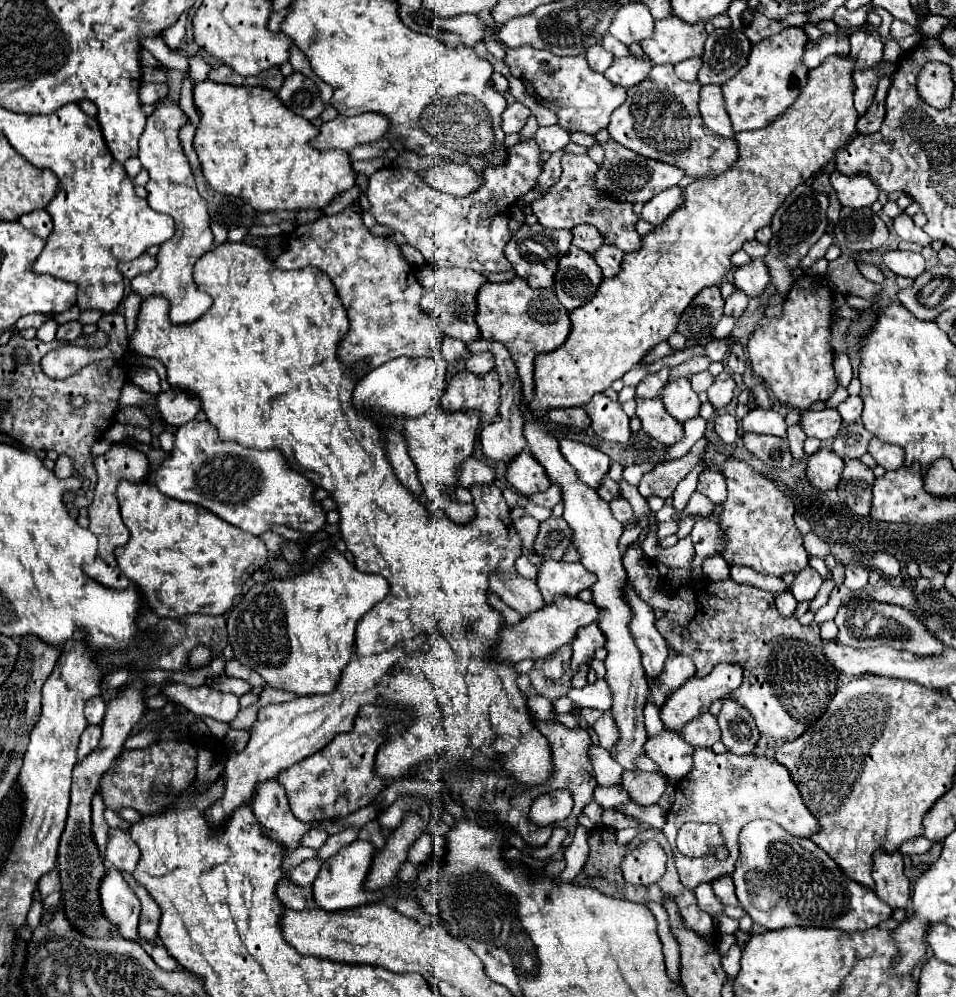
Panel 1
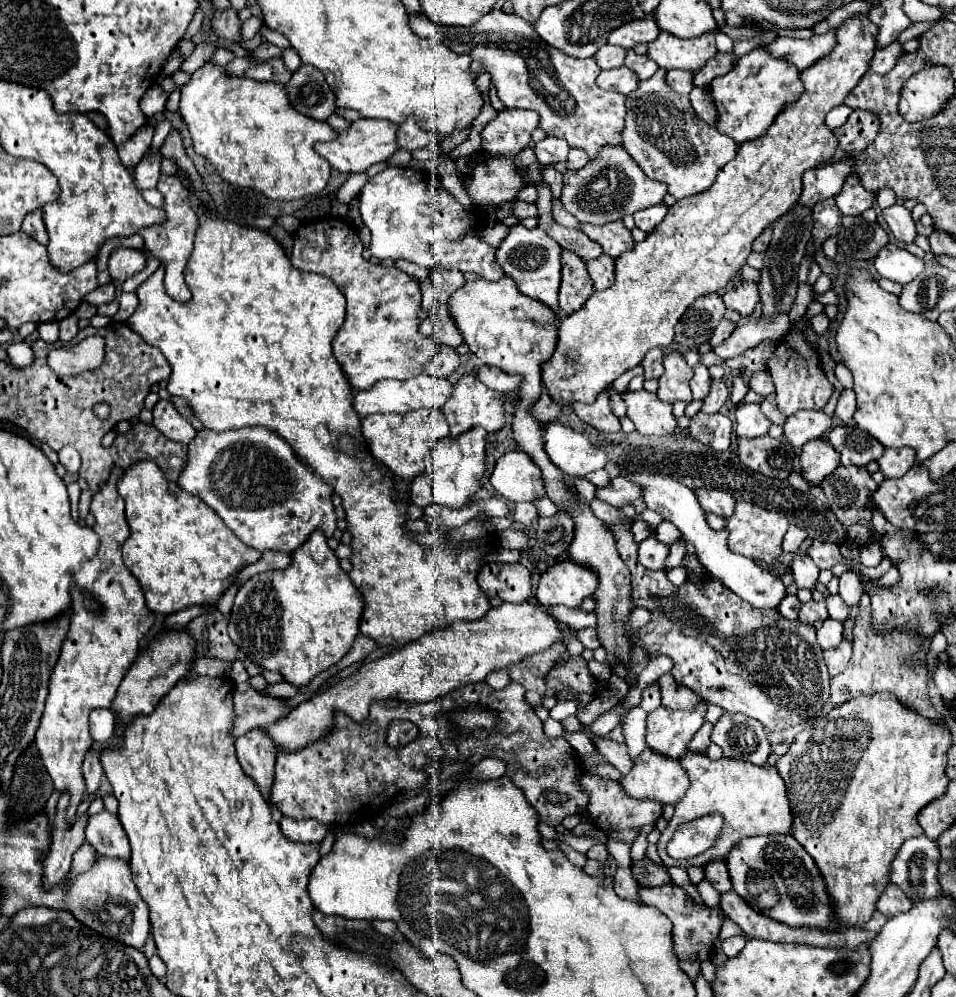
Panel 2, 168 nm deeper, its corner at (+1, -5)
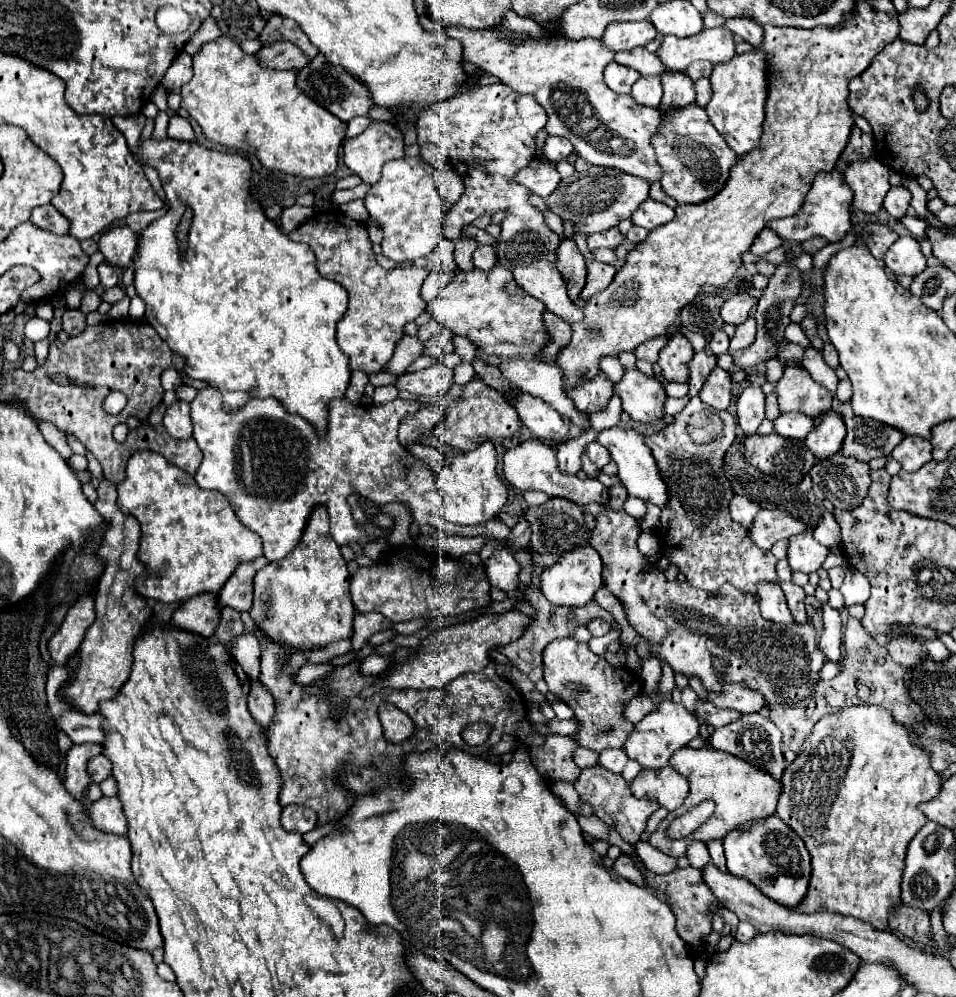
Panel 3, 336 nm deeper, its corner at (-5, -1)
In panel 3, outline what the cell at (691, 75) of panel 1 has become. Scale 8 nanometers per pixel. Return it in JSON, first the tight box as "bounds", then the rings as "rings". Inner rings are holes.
{"bounds":[661,72,695,110],"rings":[[[665,72],[663,78],[663,98],[661,98],[661,110],[669,110],[669,108],[683,108],[687,104],[695,102],[695,90],[693,90],[693,82],[679,74],[679,72]]]}

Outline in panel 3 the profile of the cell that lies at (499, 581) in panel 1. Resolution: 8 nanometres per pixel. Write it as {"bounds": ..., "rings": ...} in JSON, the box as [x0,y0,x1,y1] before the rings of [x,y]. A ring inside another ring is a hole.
{"bounds":[479,540,521,592],"rings":[[[489,540],[479,550],[479,556],[481,556],[481,562],[485,566],[491,586],[503,592],[511,592],[517,588],[517,576],[519,576],[521,566],[505,546],[501,546],[497,540]]]}

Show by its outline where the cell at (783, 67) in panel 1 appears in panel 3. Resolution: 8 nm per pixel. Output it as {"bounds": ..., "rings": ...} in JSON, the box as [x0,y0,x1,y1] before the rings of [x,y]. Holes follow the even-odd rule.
{"bounds":[705,50,767,158],"rings":[[[761,50],[747,54],[737,54],[729,62],[717,64],[711,74],[713,96],[705,106],[707,116],[715,130],[725,138],[727,146],[741,158],[743,154],[755,150],[761,138],[761,124],[765,118],[765,98],[767,98],[767,62]]]}

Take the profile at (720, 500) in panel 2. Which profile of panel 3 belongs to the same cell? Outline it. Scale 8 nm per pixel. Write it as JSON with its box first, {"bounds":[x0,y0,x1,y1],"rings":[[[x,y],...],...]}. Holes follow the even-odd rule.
{"bounds":[729,496,759,528],"rings":[[[735,496],[729,504],[729,510],[731,510],[731,518],[735,522],[739,522],[743,528],[751,528],[751,520],[755,520],[757,512],[759,512],[759,504],[745,498],[745,496]]]}

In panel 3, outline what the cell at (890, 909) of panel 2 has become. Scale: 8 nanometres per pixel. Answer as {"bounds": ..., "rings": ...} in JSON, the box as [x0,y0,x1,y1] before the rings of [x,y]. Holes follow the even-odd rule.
{"bounds":[889,904,931,948],"rings":[[[903,904],[897,914],[891,914],[889,928],[905,938],[911,938],[917,948],[923,948],[923,944],[931,944],[931,932],[927,932],[929,916],[907,904]]]}

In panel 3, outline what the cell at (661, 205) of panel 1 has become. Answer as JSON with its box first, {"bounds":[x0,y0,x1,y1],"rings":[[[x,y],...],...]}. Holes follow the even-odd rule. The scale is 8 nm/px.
{"bounds":[631,198,675,230],"rings":[[[647,198],[641,204],[641,208],[631,216],[631,222],[633,222],[633,226],[641,226],[641,228],[647,228],[647,230],[653,230],[653,228],[665,224],[667,220],[671,220],[673,216],[675,216],[673,208],[669,208],[663,202],[655,202],[655,200]]]}

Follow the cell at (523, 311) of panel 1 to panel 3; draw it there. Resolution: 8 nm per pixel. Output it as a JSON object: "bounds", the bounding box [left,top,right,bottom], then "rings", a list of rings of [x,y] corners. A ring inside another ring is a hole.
{"bounds":[425,264,549,356],"rings":[[[499,264],[489,272],[479,268],[457,272],[425,310],[443,328],[451,330],[453,334],[467,336],[489,356],[537,356],[539,350],[549,342],[543,324],[543,304],[523,292],[515,284],[511,270]]]}

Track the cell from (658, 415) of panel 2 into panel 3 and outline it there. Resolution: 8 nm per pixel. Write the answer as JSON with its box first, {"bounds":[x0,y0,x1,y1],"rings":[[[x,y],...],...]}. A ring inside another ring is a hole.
{"bounds":[613,368,667,422],"rings":[[[625,368],[621,380],[613,384],[613,392],[619,394],[623,410],[637,422],[653,422],[663,416],[663,404],[667,400],[665,386],[637,368]]]}

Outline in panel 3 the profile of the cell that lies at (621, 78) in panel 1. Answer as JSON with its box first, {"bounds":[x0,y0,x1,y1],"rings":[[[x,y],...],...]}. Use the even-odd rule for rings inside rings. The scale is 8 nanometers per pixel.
{"bounds":[605,62,639,94],"rings":[[[609,62],[607,68],[605,68],[605,82],[611,90],[615,90],[617,94],[629,94],[631,92],[631,86],[639,80],[639,72],[627,68],[627,66],[621,66],[621,64],[615,64],[615,62]]]}

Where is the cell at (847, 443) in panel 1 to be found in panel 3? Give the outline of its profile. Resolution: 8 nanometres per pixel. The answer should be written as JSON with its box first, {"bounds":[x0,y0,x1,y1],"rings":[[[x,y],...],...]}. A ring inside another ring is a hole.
{"bounds":[841,416,905,462],"rings":[[[861,416],[847,418],[845,424],[847,436],[843,440],[841,452],[861,462],[889,456],[893,448],[905,438],[897,428],[887,428],[887,424],[879,424],[877,420],[863,420]]]}

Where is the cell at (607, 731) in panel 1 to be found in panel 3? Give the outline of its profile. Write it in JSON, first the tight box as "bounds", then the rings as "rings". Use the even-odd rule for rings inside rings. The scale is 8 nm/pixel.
{"bounds":[599,750,627,774],"rings":[[[603,750],[599,754],[599,766],[603,766],[609,772],[621,774],[625,764],[627,764],[627,756],[623,750]]]}

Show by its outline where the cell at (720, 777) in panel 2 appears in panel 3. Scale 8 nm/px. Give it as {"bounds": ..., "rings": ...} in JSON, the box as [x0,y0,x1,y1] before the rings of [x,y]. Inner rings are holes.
{"bounds":[649,748,781,858],"rings":[[[681,748],[677,750],[673,756],[671,756],[671,762],[669,762],[671,768],[675,768],[679,774],[683,774],[687,780],[689,780],[689,796],[685,798],[683,806],[669,812],[665,816],[665,820],[659,824],[659,828],[651,834],[649,842],[651,846],[655,846],[657,850],[673,856],[673,858],[679,858],[679,856],[685,856],[685,850],[687,850],[687,844],[693,842],[693,840],[701,840],[701,842],[711,842],[711,840],[723,840],[723,836],[749,822],[749,820],[757,820],[757,818],[765,818],[765,816],[771,816],[775,814],[775,808],[777,808],[777,800],[779,800],[779,794],[781,794],[781,784],[777,780],[773,780],[771,776],[767,776],[767,772],[763,770],[755,770],[751,764],[743,762],[741,758],[735,758],[727,752],[719,752],[719,750],[711,750],[711,748],[699,748],[699,750],[693,750],[693,748]],[[703,800],[713,800],[717,806],[713,815],[705,823],[703,823],[696,831],[691,832],[691,836],[685,836],[685,838],[679,838],[679,840],[671,840],[667,838],[665,830],[669,828],[669,824],[681,816],[683,812],[691,810],[693,806],[697,806],[699,802]]]}

